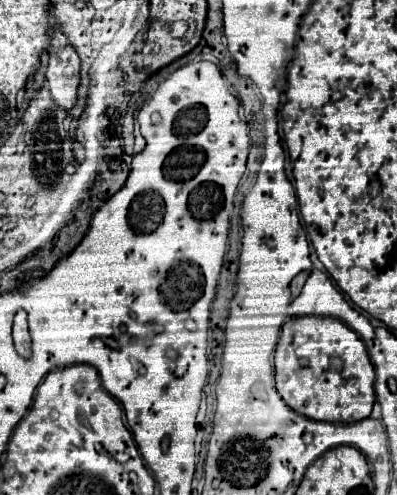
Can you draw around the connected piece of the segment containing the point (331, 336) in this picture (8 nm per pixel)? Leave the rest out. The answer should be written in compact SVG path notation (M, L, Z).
M331 316L289 318L283 324L275 354L277 392L295 412L337 424L351 424L371 414L375 370L363 340L345 322Z

